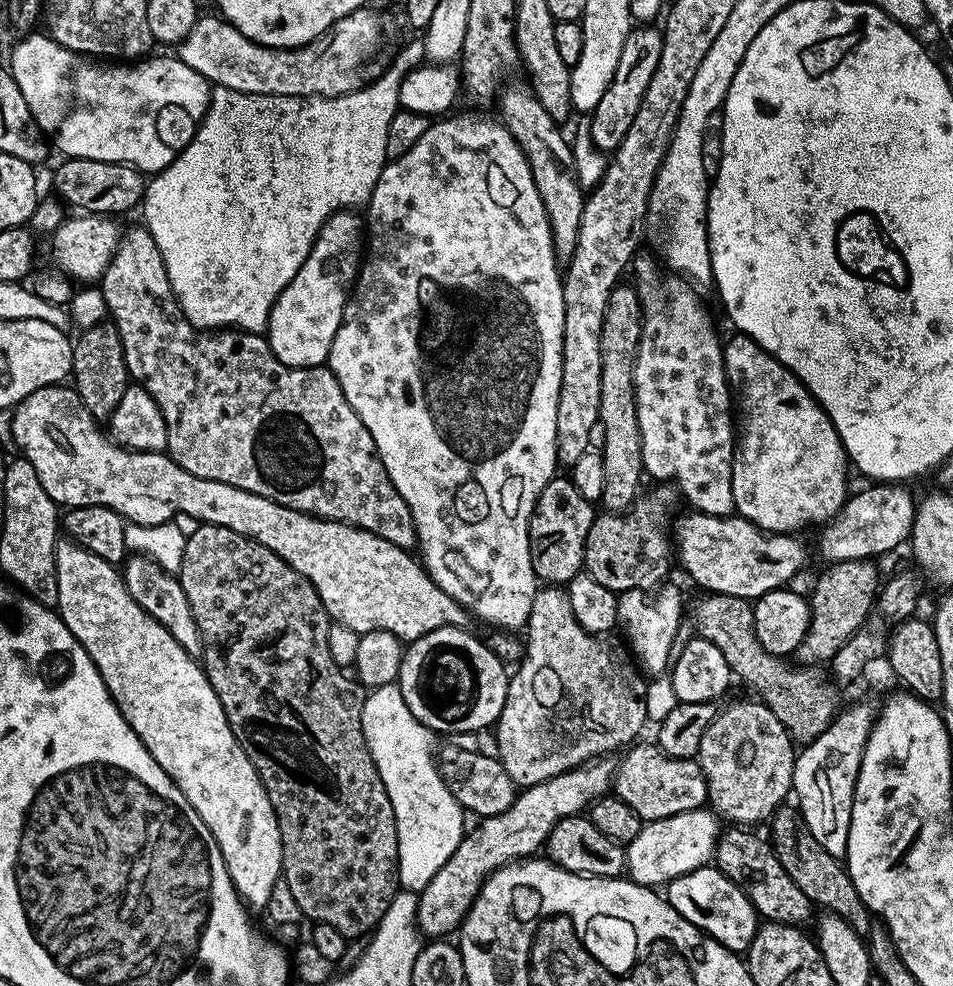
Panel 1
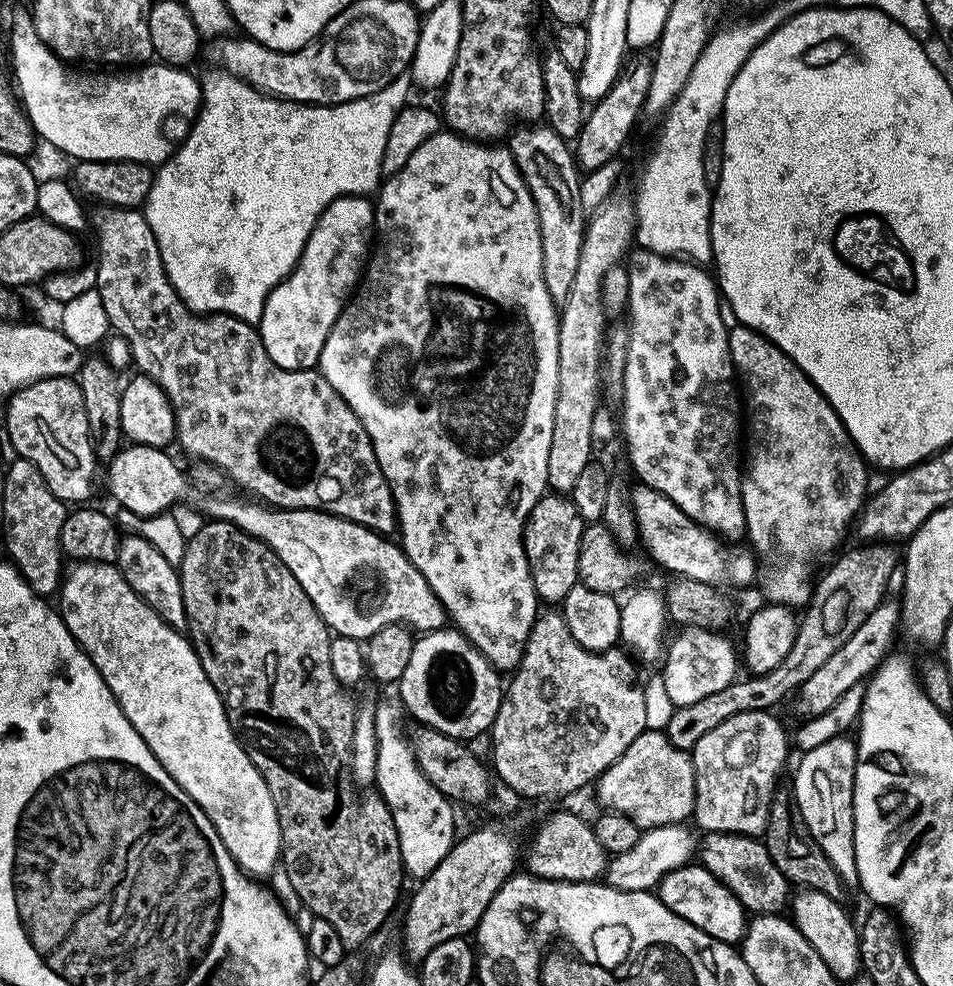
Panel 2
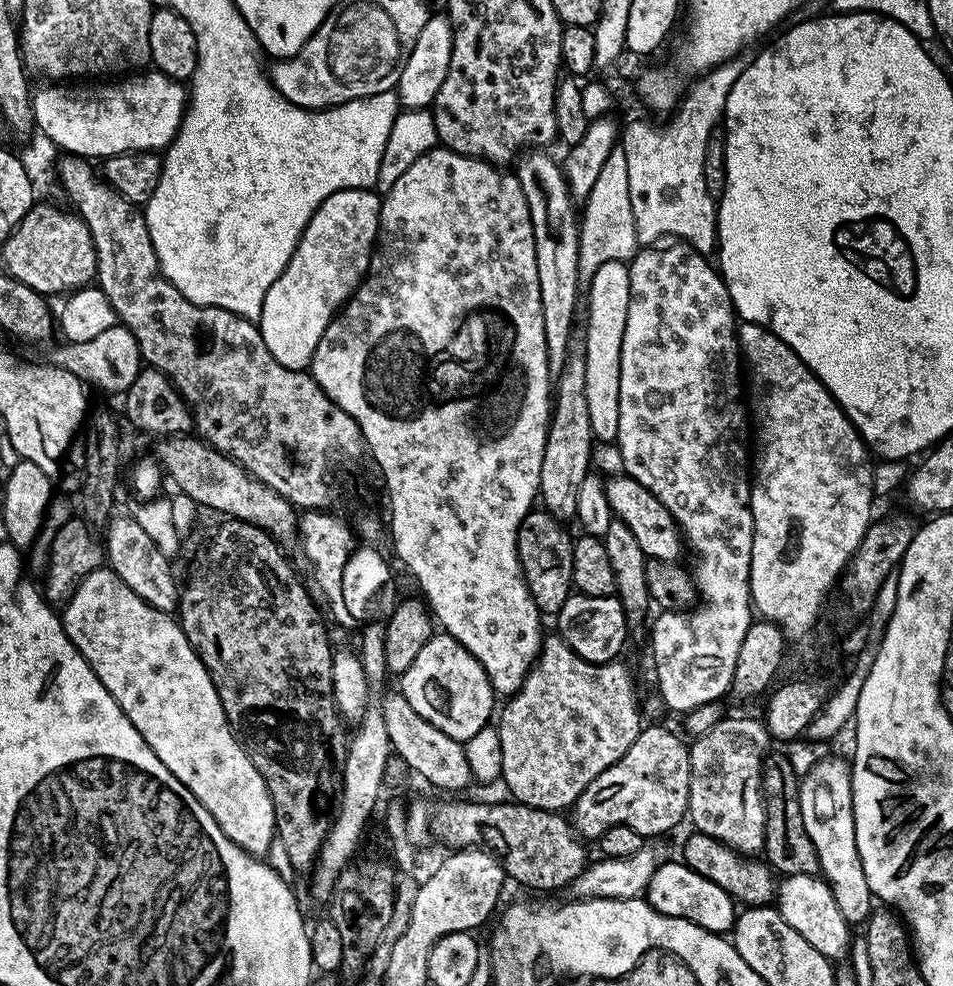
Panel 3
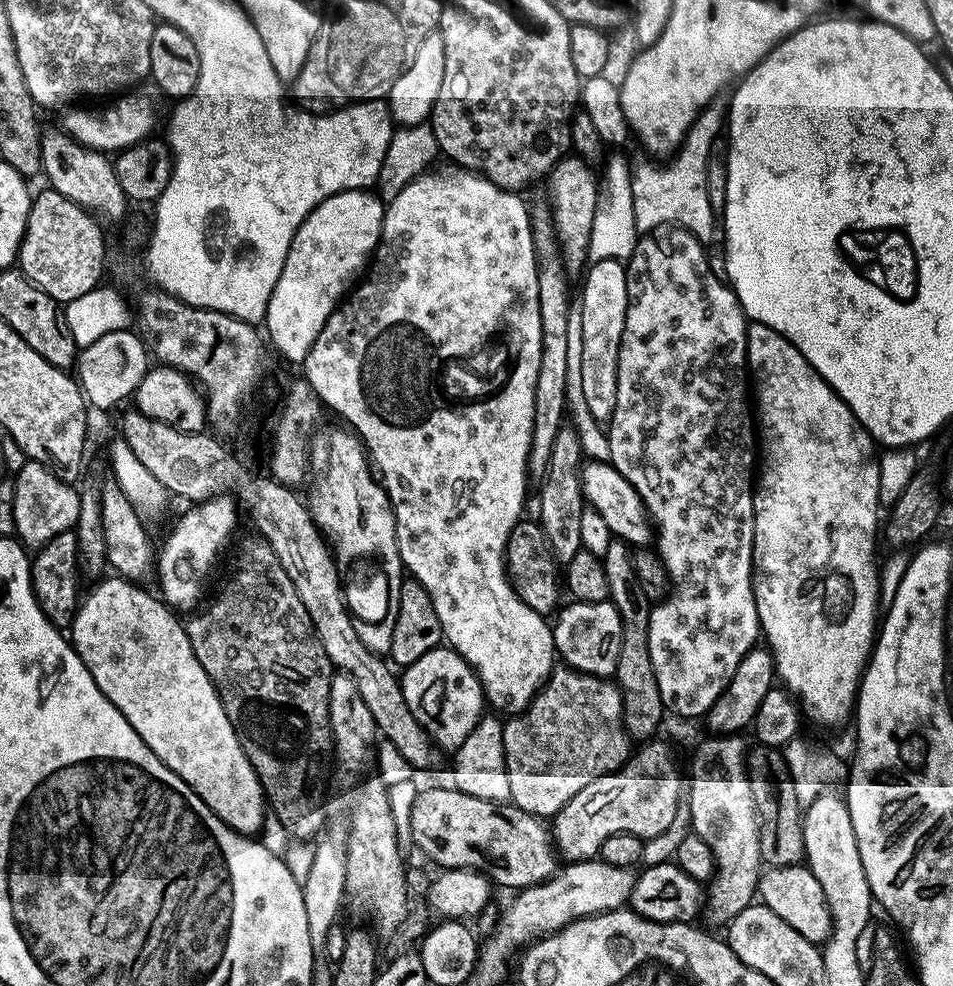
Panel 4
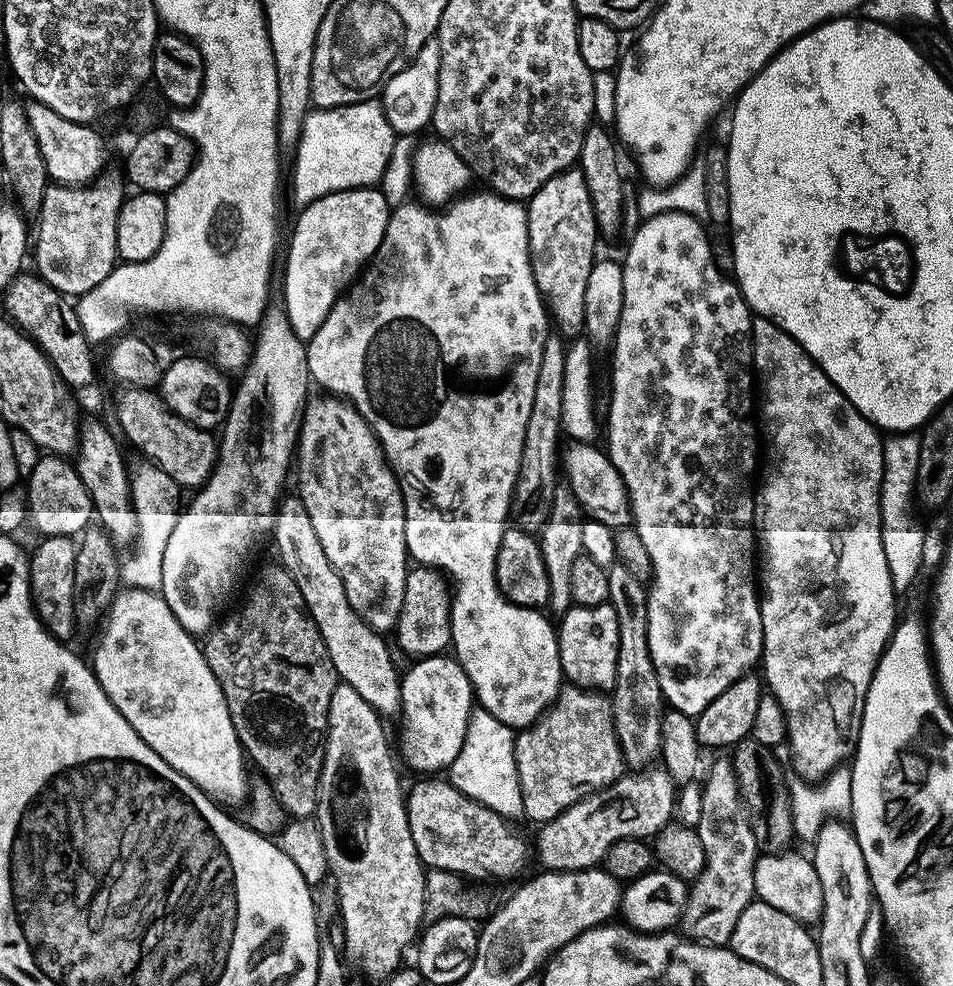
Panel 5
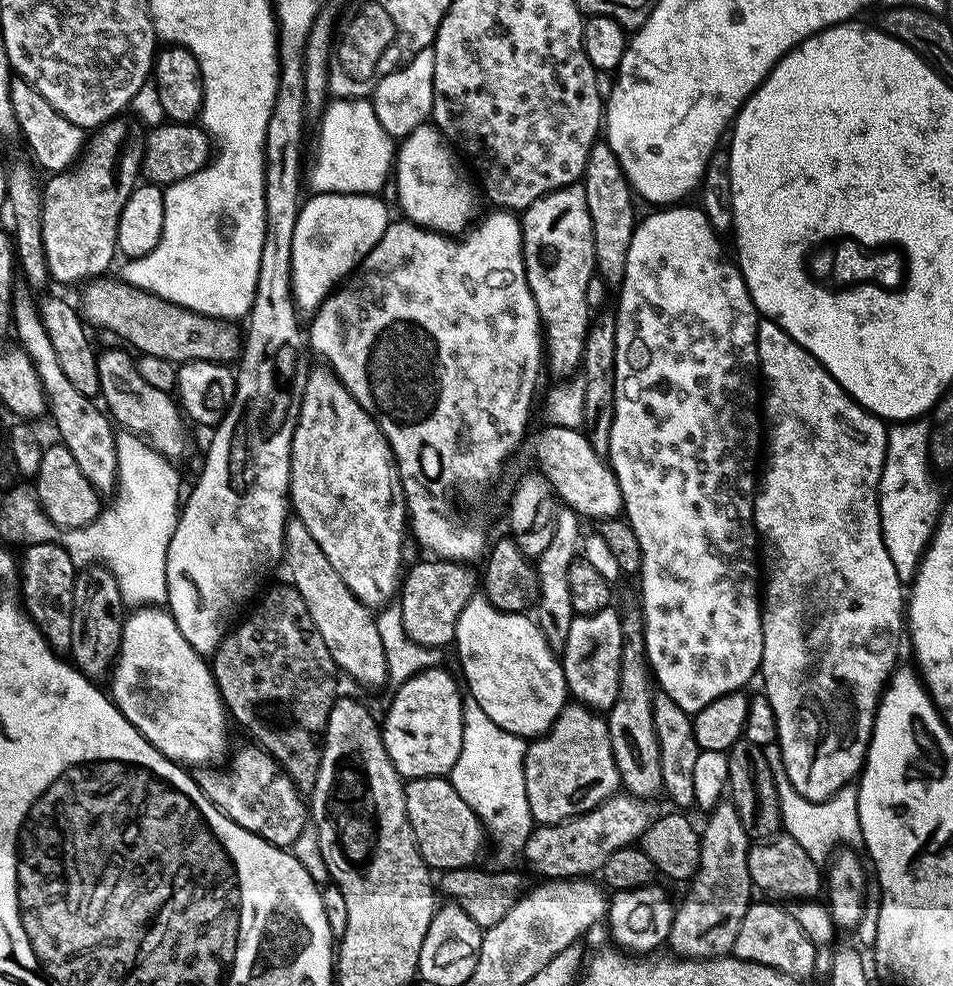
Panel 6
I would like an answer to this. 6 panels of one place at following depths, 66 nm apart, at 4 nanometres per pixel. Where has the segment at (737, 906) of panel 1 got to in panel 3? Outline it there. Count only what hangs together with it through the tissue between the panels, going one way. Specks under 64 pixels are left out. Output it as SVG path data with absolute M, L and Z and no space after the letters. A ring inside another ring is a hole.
M679 859L662 862L654 870L654 878L650 878L646 899L649 906L658 914L666 914L674 918L686 918L698 926L711 932L731 933L738 915L737 905L722 886L710 882L710 878L702 878L702 874L694 874Z

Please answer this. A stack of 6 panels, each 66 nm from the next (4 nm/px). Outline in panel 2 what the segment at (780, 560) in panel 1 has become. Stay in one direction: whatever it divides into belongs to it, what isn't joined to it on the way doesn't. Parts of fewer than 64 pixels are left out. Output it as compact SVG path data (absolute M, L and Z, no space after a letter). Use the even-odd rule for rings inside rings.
M637 483L631 489L632 509L636 515L636 525L640 531L639 543L644 544L649 554L668 572L676 572L677 577L686 580L697 580L717 586L733 584L744 588L756 576L757 557L747 547L728 549L723 539L715 532L703 528L694 522L666 494L650 486Z

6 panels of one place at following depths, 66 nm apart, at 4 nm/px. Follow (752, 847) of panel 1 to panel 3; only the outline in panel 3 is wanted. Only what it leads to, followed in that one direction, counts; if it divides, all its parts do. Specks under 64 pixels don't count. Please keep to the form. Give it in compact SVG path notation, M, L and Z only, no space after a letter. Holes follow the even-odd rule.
M693 831L691 835L692 837L684 844L682 862L690 870L694 870L694 874L702 874L702 878L710 878L710 882L722 886L722 890L726 890L733 901L741 905L768 906L773 903L778 880L773 869L763 859L749 858L738 853L733 848L720 844L718 838L710 838L710 834Z

